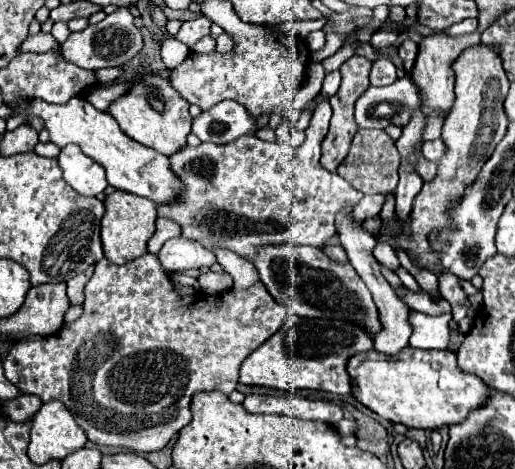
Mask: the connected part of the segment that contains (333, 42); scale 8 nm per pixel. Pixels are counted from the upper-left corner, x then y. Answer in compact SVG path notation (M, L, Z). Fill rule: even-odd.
M326 34L326 44L324 44L324 48L320 48L318 52L312 52L310 58L312 58L312 62L322 62L324 58L332 56L338 48L342 48L340 34Z

